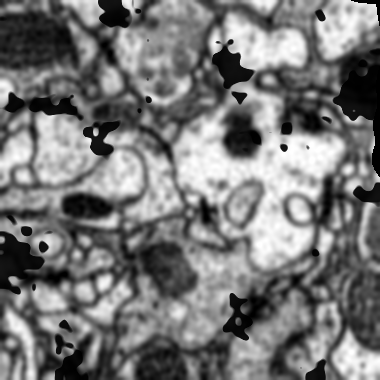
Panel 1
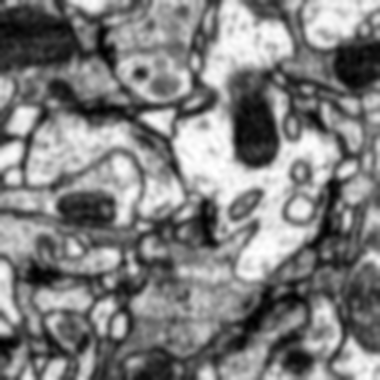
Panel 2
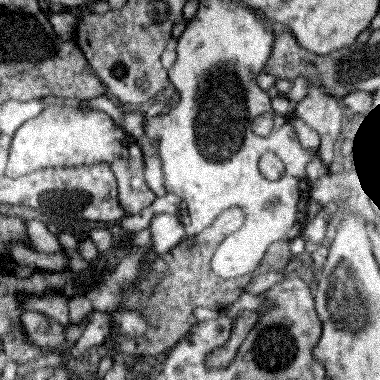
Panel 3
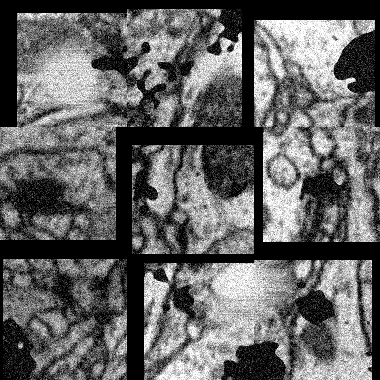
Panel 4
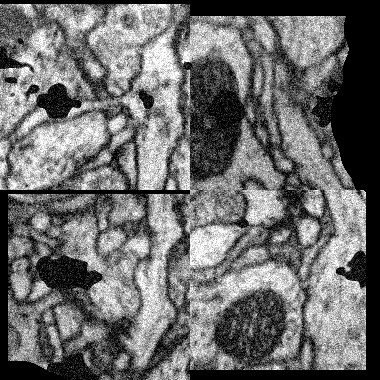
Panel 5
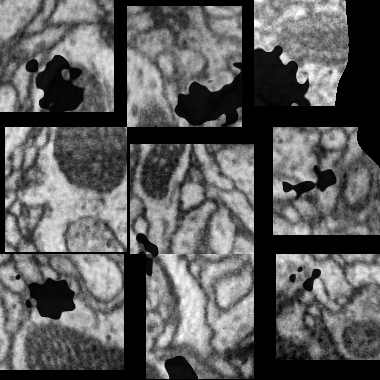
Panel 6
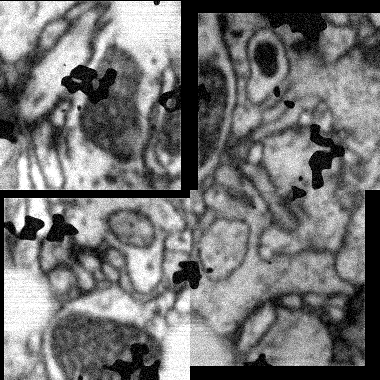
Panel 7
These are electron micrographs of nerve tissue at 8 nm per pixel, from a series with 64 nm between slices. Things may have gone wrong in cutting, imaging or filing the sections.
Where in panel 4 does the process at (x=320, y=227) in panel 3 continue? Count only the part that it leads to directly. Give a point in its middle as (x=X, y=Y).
(x=302, y=265)

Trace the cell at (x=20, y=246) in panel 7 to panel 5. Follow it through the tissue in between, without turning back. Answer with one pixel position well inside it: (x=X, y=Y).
(x=314, y=202)

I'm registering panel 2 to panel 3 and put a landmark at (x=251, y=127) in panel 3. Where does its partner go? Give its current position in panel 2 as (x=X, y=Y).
(x=284, y=131)

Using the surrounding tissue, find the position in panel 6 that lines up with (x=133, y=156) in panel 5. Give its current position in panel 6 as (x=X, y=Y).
(x=186, y=200)

